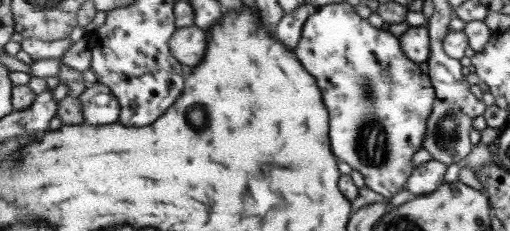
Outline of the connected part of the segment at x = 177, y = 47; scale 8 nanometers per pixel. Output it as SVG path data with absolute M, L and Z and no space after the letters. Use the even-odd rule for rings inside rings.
M194 24L178 28L171 38L172 54L182 63L193 68L206 58L208 39L207 31Z

